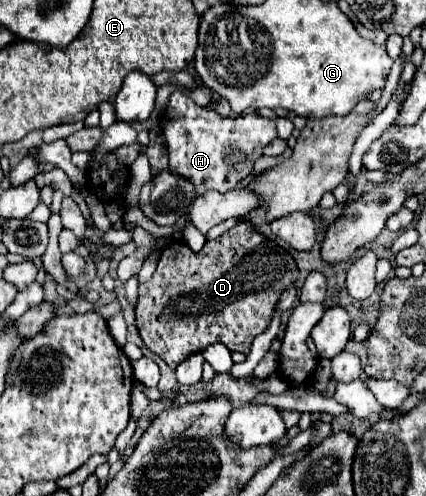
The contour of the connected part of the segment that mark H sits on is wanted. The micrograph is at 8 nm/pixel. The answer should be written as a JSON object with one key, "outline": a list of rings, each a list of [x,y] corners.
{"outline":[[[176,89],[170,95],[162,119],[162,135],[170,157],[170,173],[188,179],[194,185],[196,195],[202,195],[210,189],[226,193],[234,189],[246,175],[250,175],[254,161],[262,155],[262,149],[276,139],[276,125],[272,119],[256,113],[222,117],[214,111],[214,107],[200,107],[182,89]]]}

